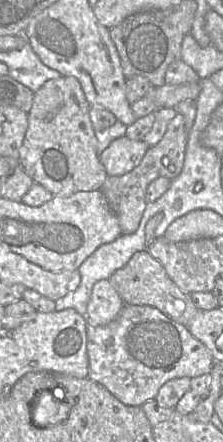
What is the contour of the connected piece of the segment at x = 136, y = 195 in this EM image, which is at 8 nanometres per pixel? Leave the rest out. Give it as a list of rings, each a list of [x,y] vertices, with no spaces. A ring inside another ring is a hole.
[[[177,113],[169,122],[162,139],[148,148],[137,167],[121,176],[107,176],[100,191],[117,216],[122,234],[131,234],[137,230],[147,204],[145,196],[148,185],[158,177],[172,180],[180,174],[184,165],[188,134],[184,117]]]

